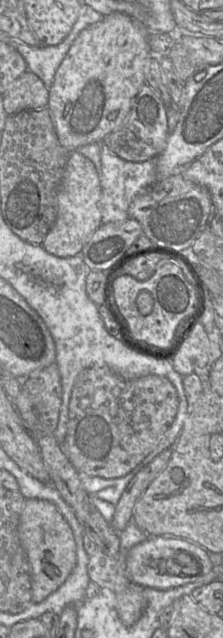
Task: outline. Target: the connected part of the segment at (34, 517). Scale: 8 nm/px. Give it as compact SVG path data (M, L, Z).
M28 499L19 518L18 536L31 567L32 602L40 603L64 583L77 563L73 532L54 504Z

